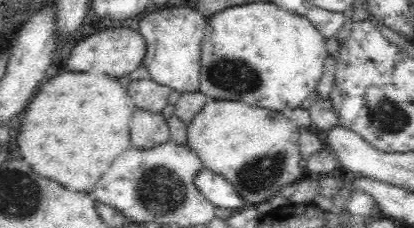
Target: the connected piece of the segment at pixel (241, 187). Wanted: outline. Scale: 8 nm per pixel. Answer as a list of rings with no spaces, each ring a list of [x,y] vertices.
[[[209,99],[203,109],[187,123],[187,145],[201,158],[205,168],[222,175],[247,205],[254,205],[279,195],[281,187],[301,179],[305,174],[305,169],[301,168],[301,132],[302,130],[280,111],[247,105],[241,101]]]

